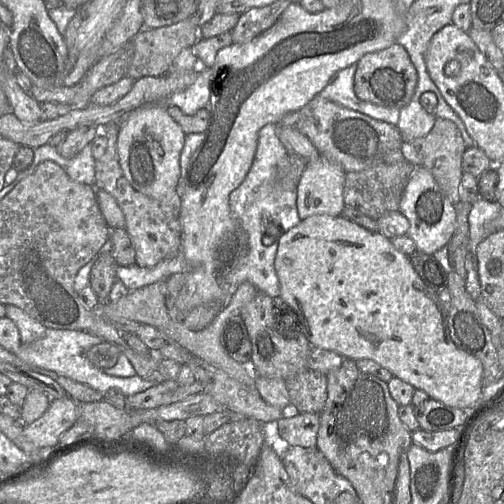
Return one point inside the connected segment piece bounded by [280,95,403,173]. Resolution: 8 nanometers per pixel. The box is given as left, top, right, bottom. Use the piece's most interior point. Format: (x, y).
(353, 141)

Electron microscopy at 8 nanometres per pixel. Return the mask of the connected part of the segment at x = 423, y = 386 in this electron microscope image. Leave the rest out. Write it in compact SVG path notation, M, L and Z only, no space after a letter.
M326 214L312 215L280 236L279 247L275 258L275 269L280 283L280 297L296 312L302 324L302 332L313 347L323 348L339 353L344 358L357 361L371 359L388 369L393 376L411 384L428 394L431 399L443 404L472 410L481 401L483 366L479 359L460 350L452 341L447 325L445 311L437 293L429 289L413 269L408 256L399 252L392 241L380 232L371 232L351 220Z

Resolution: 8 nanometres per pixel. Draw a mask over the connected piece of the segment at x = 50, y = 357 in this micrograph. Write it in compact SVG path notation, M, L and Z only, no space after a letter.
M47 328L42 338L30 344L21 344L21 347L15 354L17 354L22 362L25 362L26 365L34 370L53 371L61 376L86 384L101 394L105 394L111 388L116 388L124 396L128 397L145 391L160 382L145 380L138 375L131 377L110 376L97 369L87 359L86 351L95 345L95 342L102 343L103 341L106 340L84 331Z

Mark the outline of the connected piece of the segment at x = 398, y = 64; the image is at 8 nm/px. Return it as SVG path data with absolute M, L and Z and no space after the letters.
M395 42L376 52L365 54L356 63L354 91L357 97L383 107L401 109L407 105L417 85L417 71L405 48Z

